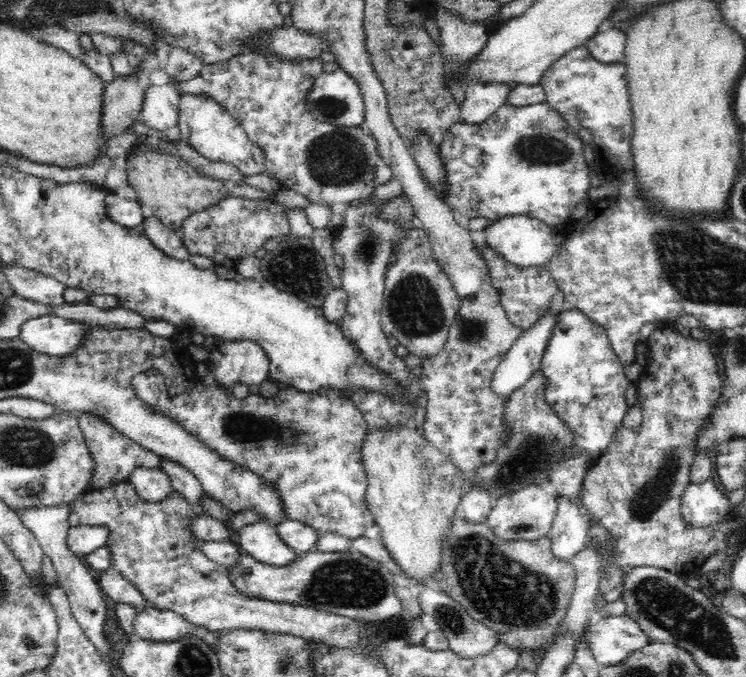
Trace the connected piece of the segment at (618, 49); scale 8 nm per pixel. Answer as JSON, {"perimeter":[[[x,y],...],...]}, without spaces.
{"perimeter":[[[605,25],[584,44],[595,59],[603,63],[620,63],[625,58],[627,34],[619,26]]]}

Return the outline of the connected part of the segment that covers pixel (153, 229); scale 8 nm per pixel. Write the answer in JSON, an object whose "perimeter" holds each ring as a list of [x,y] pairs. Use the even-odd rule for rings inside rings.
{"perimeter":[[[145,218],[145,222],[140,226],[140,229],[147,235],[150,242],[158,250],[163,250],[168,257],[179,261],[190,258],[191,251],[188,250],[187,246],[184,246],[181,234],[164,226],[158,218]]]}

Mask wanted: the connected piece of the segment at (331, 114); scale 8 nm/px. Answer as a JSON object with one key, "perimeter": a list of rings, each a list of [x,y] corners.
{"perimeter":[[[338,67],[334,72],[322,71],[316,77],[310,92],[308,92],[307,109],[320,122],[356,127],[363,126],[366,103],[356,79],[353,79],[351,74],[342,67]]]}

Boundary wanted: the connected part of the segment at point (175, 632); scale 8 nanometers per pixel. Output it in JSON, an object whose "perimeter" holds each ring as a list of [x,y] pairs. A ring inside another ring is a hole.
{"perimeter":[[[146,606],[137,611],[136,618],[134,618],[133,633],[137,636],[137,639],[152,641],[178,640],[184,635],[194,635],[196,638],[206,641],[215,653],[217,640],[221,635],[196,627],[178,613],[160,610],[152,606]]]}

